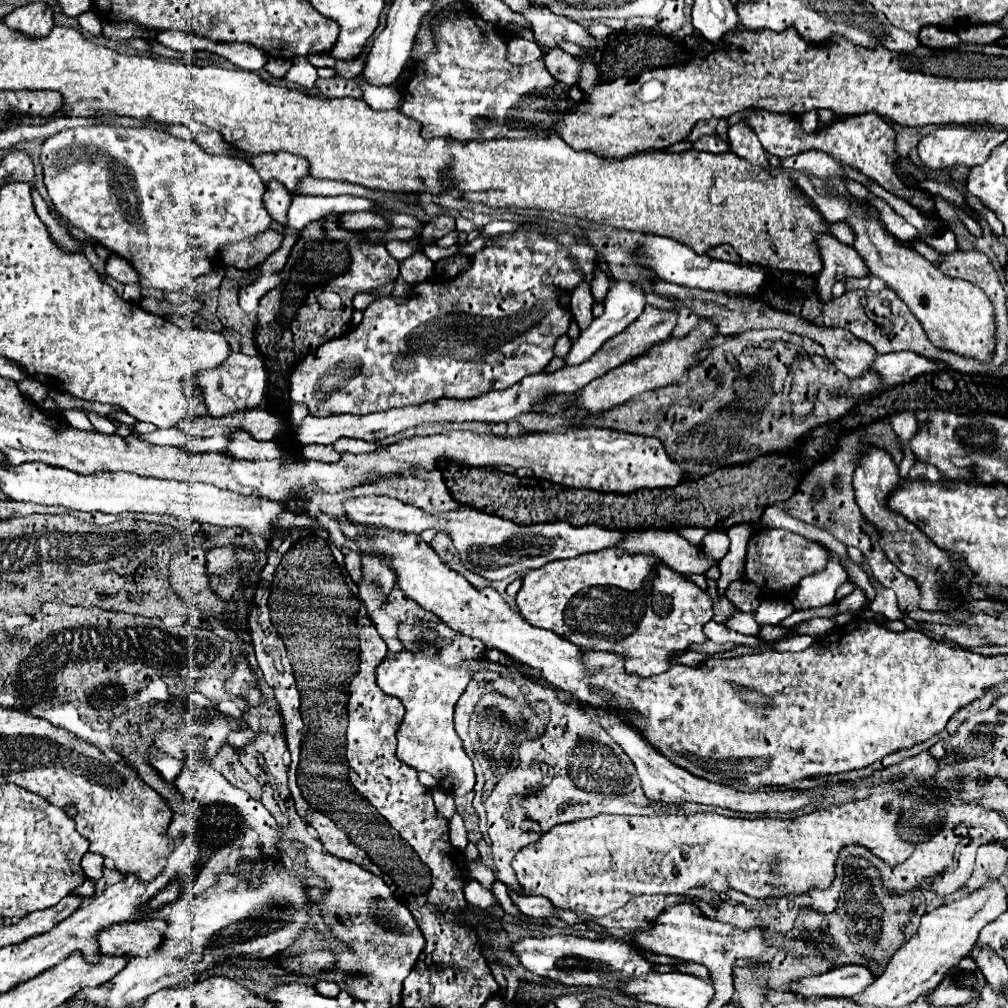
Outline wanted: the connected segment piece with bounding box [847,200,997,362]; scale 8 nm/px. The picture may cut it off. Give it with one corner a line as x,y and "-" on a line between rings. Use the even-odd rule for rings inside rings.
853,200
853,206
855,206
855,216
847,220
857,236
853,248
861,254
871,274
887,282
887,286
899,298
903,298
903,302
909,306
909,310
925,328
925,334
931,340
931,344
965,358
991,362
997,342
997,324
995,324
995,308
987,298
987,294
965,280
945,276
919,252
901,246
889,232
881,228
877,220
865,218
859,202

